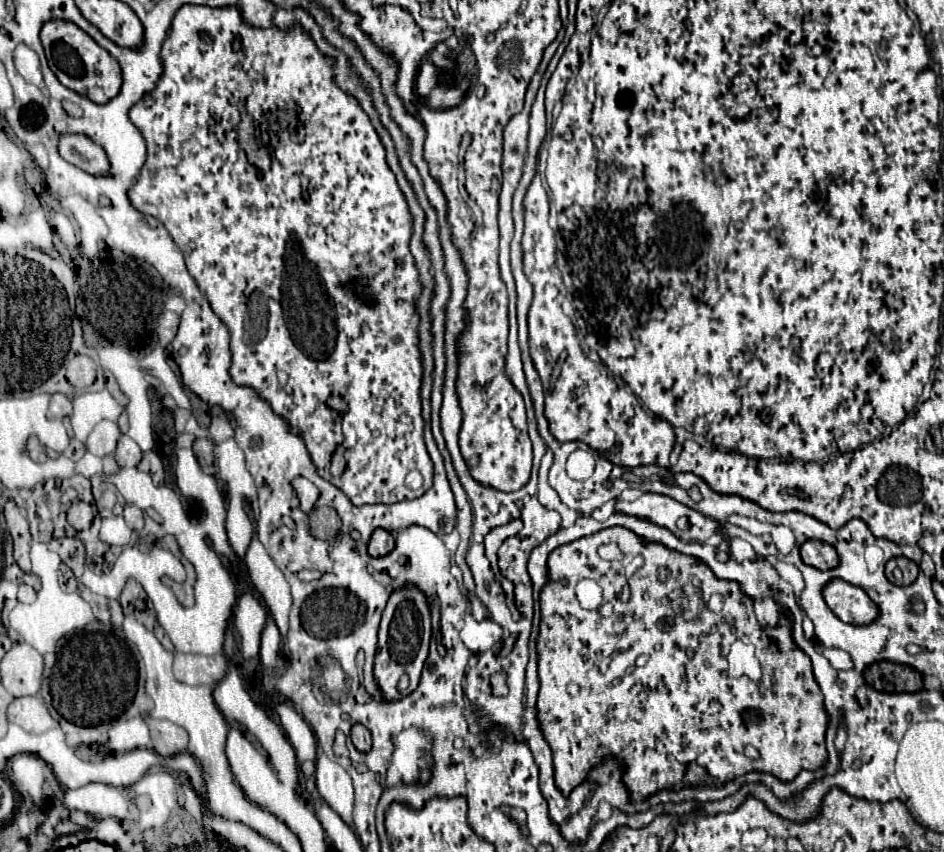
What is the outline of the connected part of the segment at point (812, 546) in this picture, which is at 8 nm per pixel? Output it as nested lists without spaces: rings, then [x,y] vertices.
[[[807,540],[805,544],[799,546],[801,550],[801,558],[805,564],[819,568],[819,570],[831,570],[839,564],[837,552],[833,550],[833,546],[825,544],[825,542],[817,542],[817,540]]]

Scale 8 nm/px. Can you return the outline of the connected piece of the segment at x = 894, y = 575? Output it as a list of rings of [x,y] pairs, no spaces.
[[[905,556],[891,558],[885,566],[887,580],[897,584],[897,586],[909,586],[917,578],[917,574],[919,574],[919,566]]]

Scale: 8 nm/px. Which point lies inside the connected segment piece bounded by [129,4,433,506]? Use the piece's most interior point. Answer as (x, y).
(316, 239)

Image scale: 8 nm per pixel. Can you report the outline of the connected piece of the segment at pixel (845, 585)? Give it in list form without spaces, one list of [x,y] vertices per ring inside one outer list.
[[[833,578],[823,586],[823,600],[839,620],[849,624],[871,624],[879,614],[865,590],[841,578]]]

